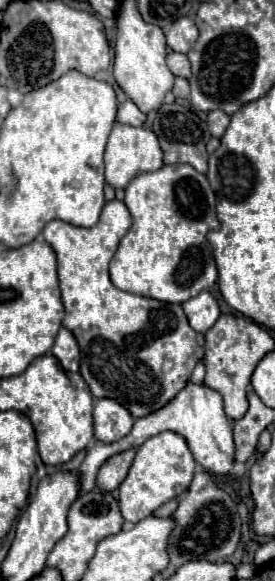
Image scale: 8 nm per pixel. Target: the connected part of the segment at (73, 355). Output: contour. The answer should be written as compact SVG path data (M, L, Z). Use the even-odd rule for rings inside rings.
M64 327L60 329L60 333L58 333L58 337L56 337L50 353L60 361L60 365L66 371L72 371L72 373L78 371L80 349L78 349L78 343L76 343L74 335L68 329L64 329Z

